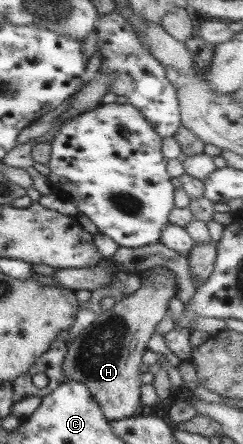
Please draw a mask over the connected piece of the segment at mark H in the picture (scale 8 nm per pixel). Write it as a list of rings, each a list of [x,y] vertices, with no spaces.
[[[155,268],[140,288],[123,299],[117,299],[111,308],[103,309],[97,314],[96,321],[85,326],[68,344],[62,362],[65,379],[77,381],[87,388],[107,420],[117,421],[139,412],[141,356],[146,350],[146,342],[155,333],[156,325],[167,315],[167,302],[175,293],[173,272]]]

